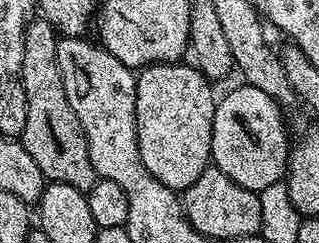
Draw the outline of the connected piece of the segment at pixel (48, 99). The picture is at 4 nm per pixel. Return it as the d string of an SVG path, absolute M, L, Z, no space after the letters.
M44 17L30 18L25 26L23 61L19 82L27 97L27 125L19 142L31 153L35 165L43 169L46 180L51 183L75 185L75 189L88 193L98 183L99 176L91 165L91 153L87 153L87 137L71 101L67 101L67 89L63 89L63 77L57 64L57 41L59 35Z

